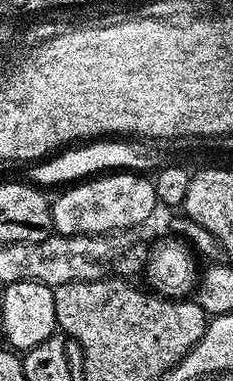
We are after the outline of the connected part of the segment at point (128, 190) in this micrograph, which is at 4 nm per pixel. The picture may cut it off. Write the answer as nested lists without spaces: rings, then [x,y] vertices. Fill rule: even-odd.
[[[109,172],[78,181],[60,192],[62,194],[51,202],[53,229],[58,235],[67,237],[140,228],[159,206],[152,181],[137,172]]]

